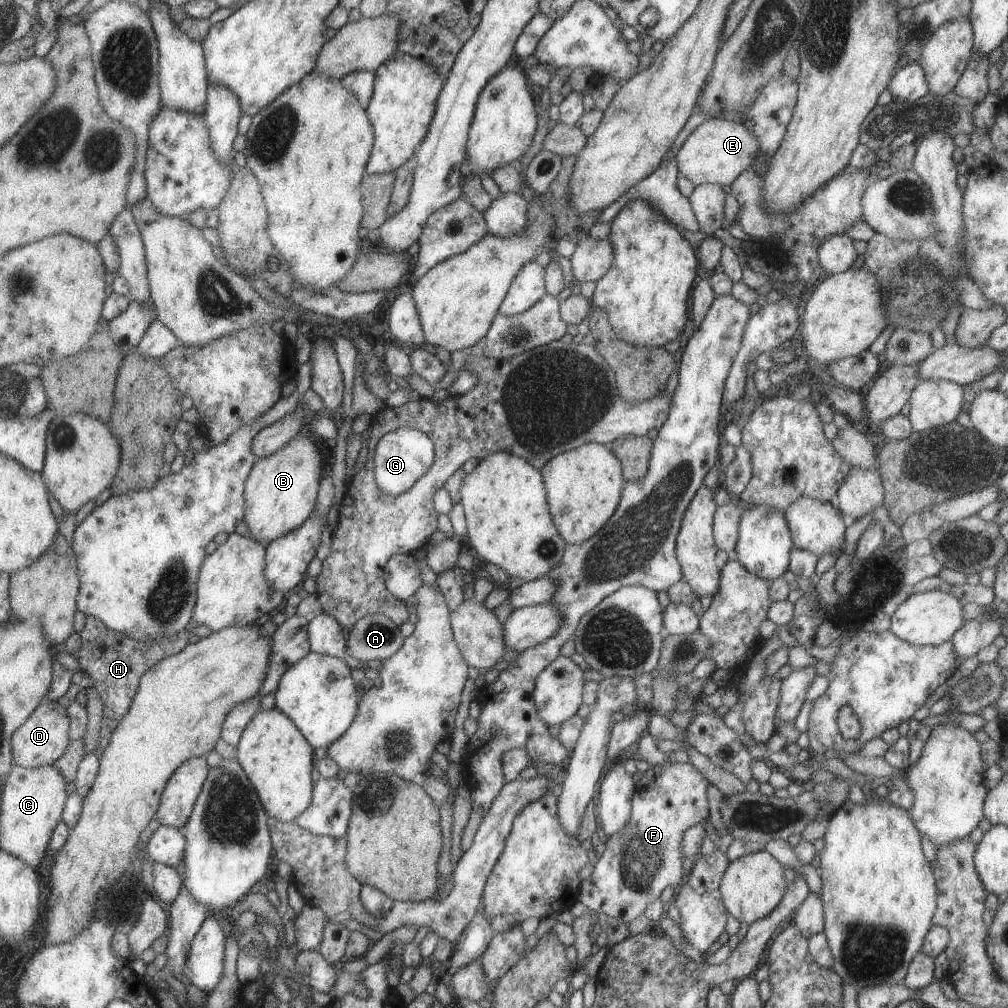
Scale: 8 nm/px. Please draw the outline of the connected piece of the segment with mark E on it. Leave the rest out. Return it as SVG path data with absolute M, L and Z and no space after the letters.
M709 118L688 135L675 157L679 173L695 186L716 183L724 187L750 167L756 155L757 138L742 123Z

